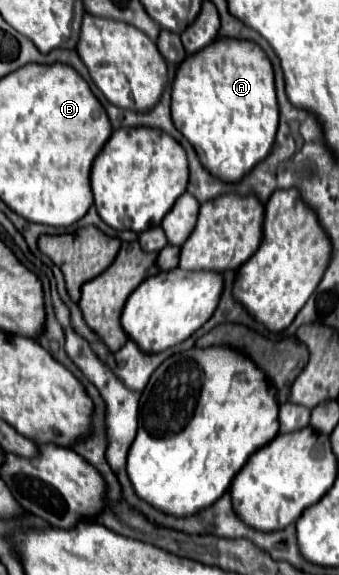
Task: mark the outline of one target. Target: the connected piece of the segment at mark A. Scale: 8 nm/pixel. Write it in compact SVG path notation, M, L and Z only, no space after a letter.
M217 37L211 45L193 55L187 55L179 63L171 91L171 115L175 127L189 139L201 163L205 163L213 175L227 183L239 181L241 175L249 173L261 159L265 159L277 133L279 107L269 57L253 41Z

